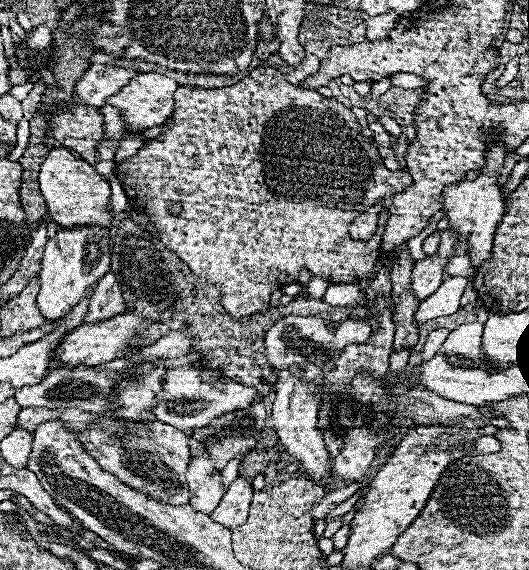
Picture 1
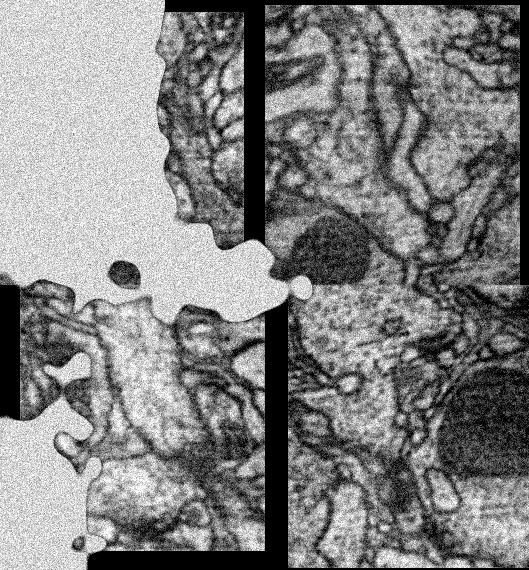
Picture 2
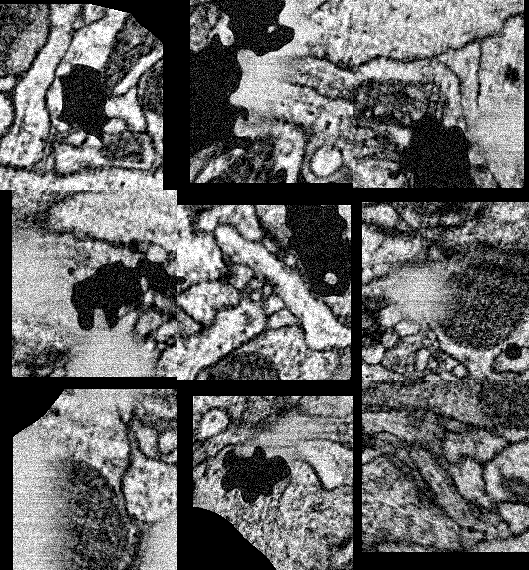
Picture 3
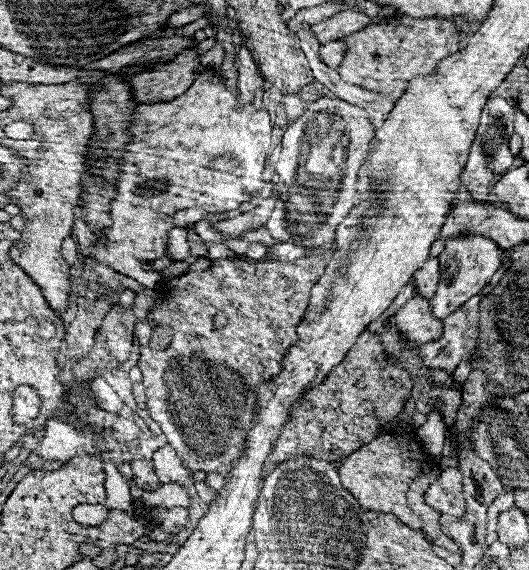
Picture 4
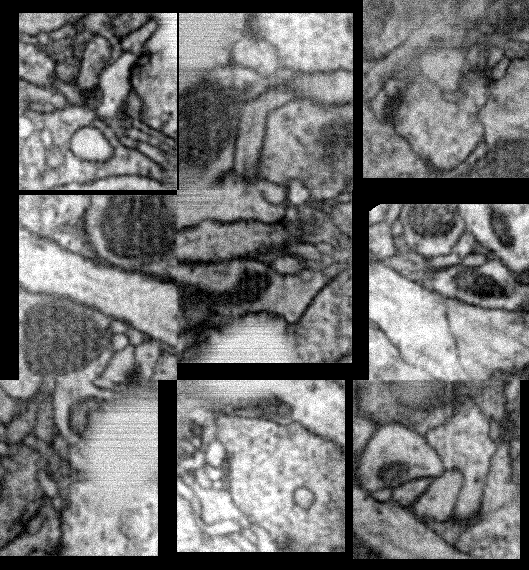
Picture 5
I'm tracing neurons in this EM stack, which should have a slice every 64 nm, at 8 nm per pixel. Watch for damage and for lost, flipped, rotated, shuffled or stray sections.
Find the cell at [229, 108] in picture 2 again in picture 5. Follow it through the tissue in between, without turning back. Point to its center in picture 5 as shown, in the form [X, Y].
[473, 0]

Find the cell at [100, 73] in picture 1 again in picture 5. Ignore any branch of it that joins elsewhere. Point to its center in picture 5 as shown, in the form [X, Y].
[442, 66]

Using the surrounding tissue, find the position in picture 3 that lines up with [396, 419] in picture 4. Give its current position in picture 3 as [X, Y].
[372, 452]

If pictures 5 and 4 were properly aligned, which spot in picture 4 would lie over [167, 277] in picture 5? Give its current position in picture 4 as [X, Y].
[255, 526]

